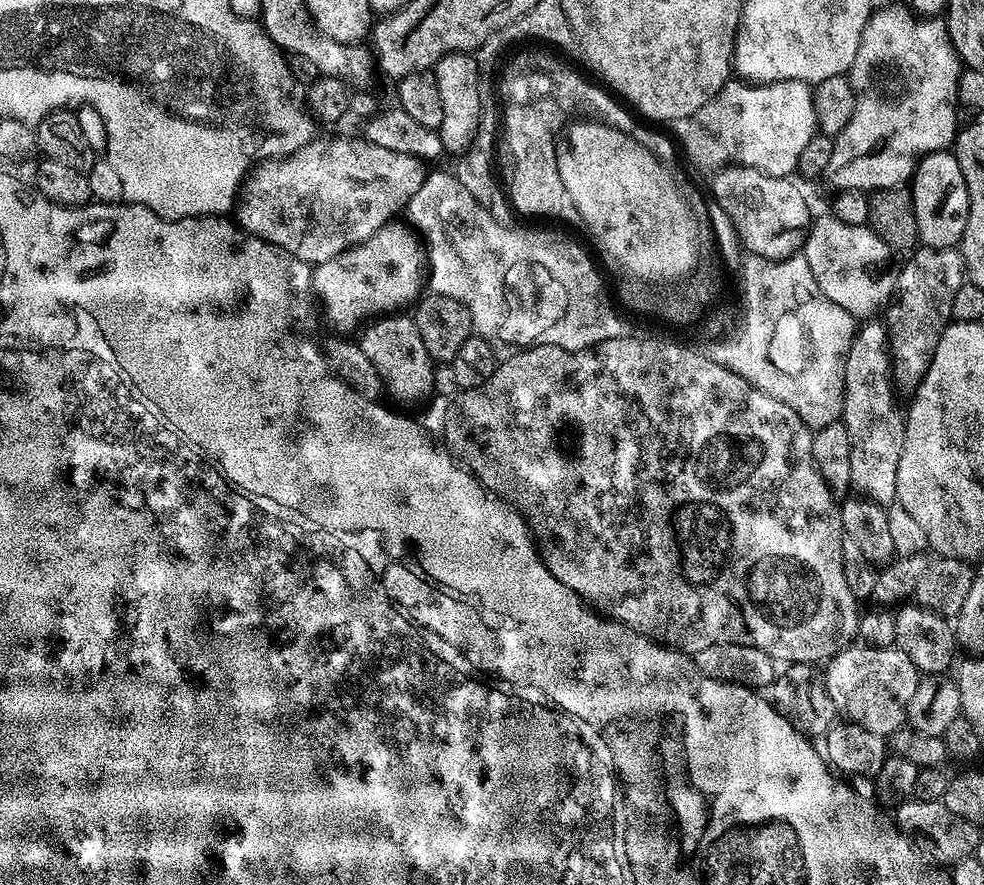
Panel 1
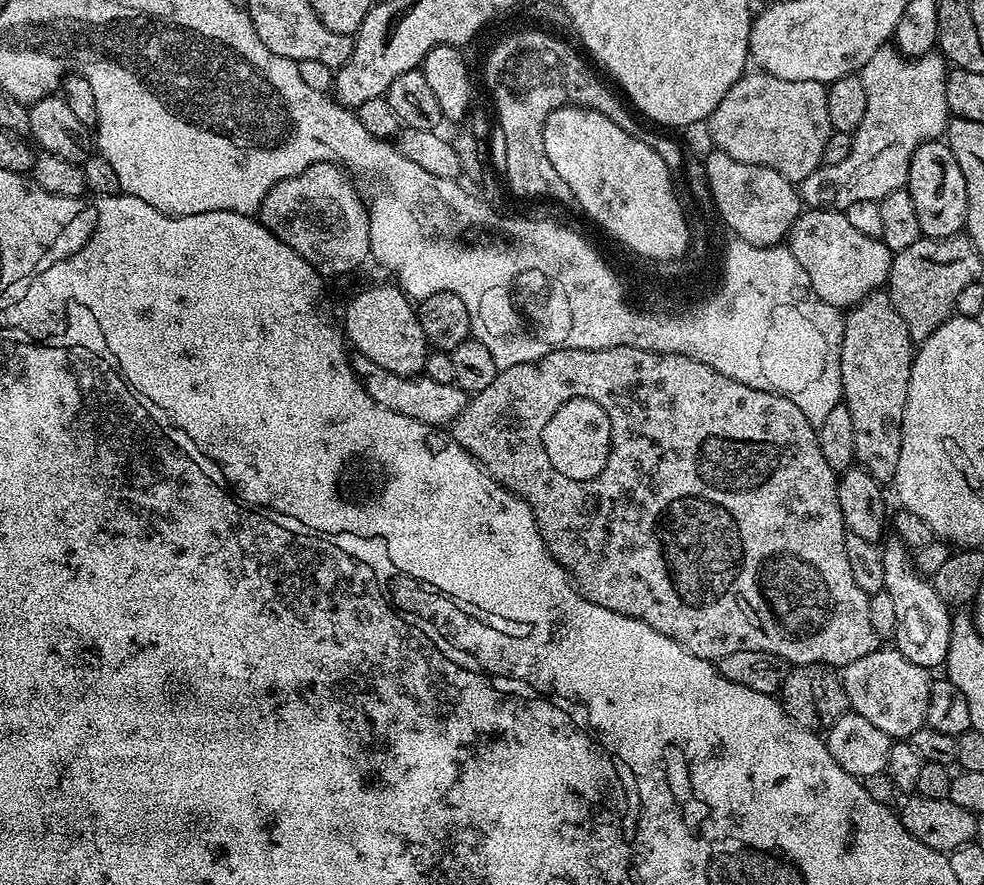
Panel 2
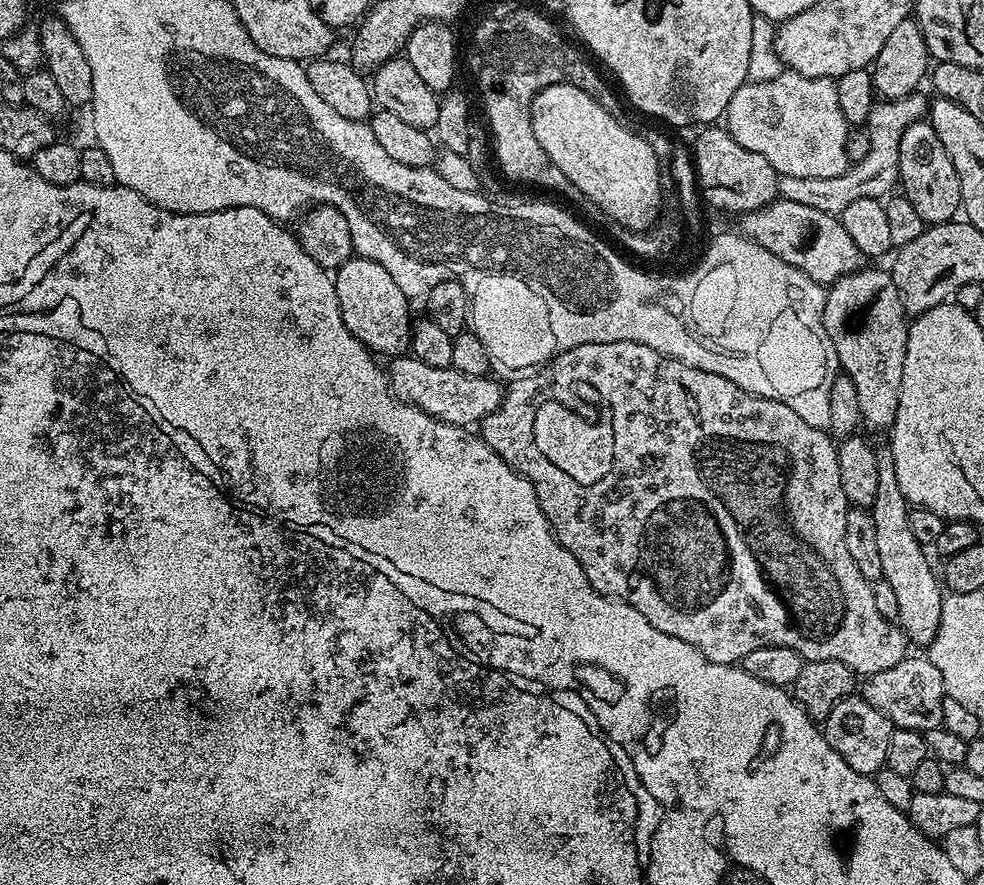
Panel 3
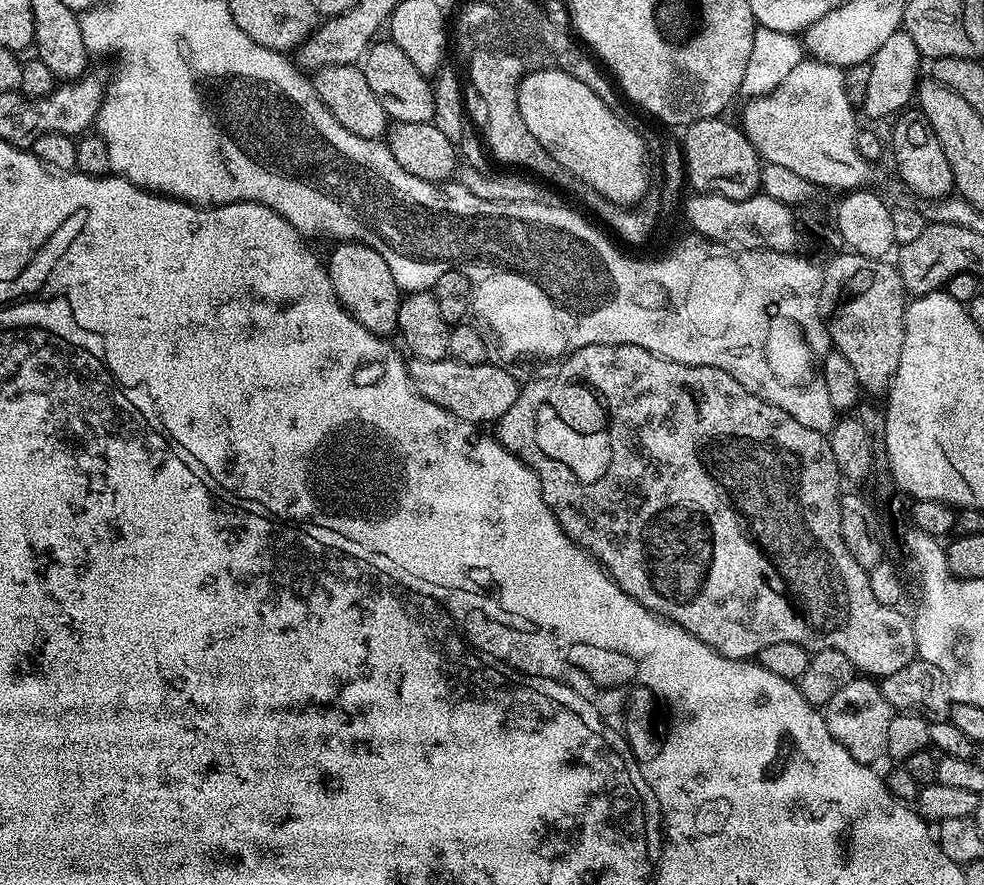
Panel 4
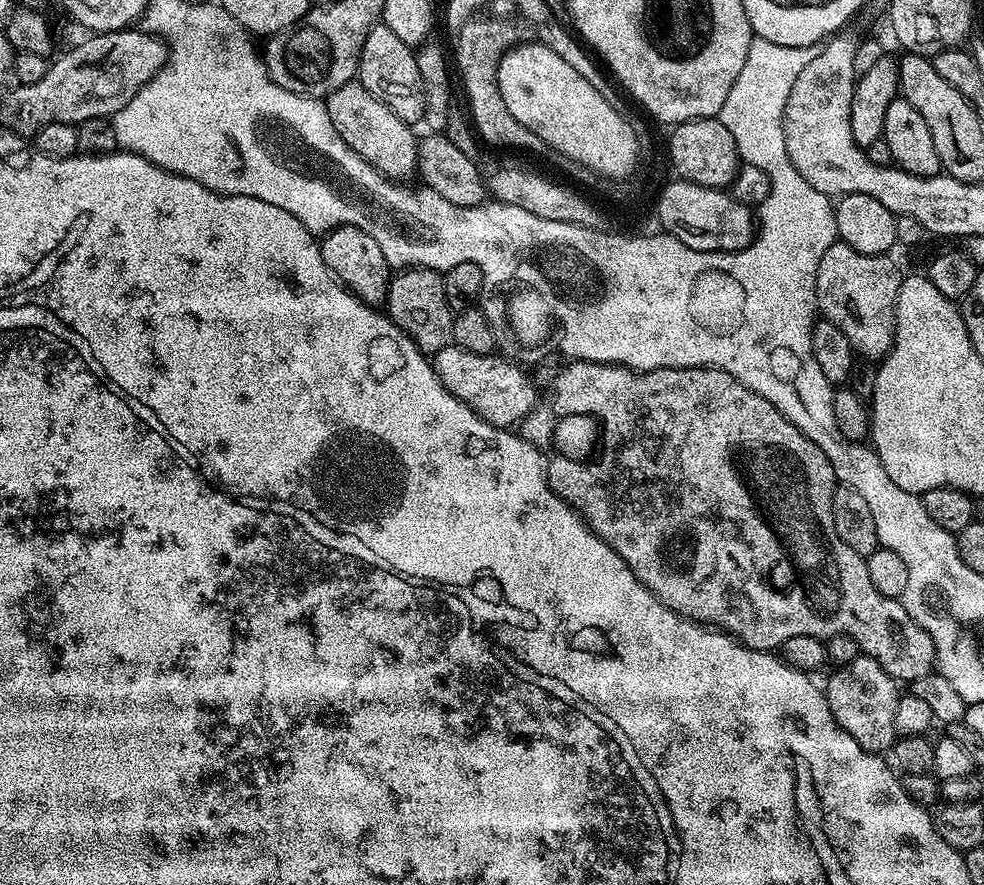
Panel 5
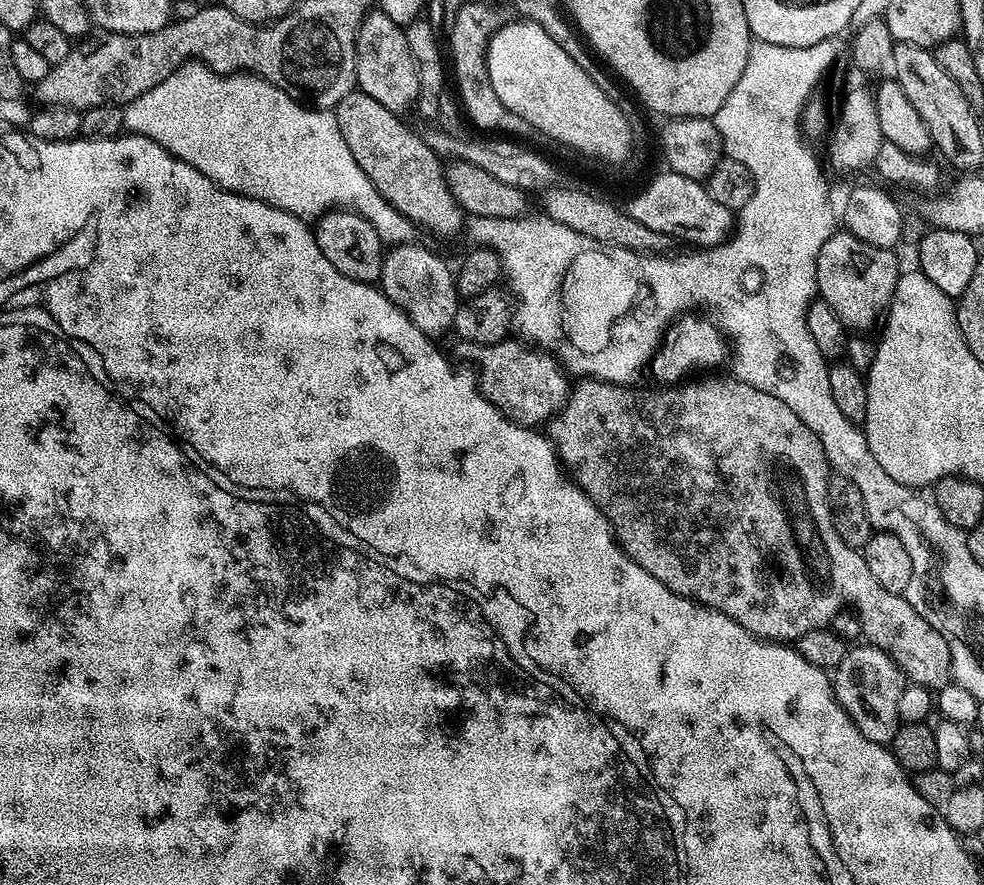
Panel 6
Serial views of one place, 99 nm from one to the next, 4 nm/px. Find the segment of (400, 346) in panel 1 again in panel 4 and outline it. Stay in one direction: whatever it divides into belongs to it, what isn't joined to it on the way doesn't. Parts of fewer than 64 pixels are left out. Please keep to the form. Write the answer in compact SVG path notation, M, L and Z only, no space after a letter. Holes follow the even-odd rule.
M340 242L326 256L328 277L334 286L334 294L339 298L341 306L348 311L357 322L366 326L368 332L388 338L397 331L398 310L402 299L402 289L394 282L394 274L390 274L390 266L378 250L359 242Z

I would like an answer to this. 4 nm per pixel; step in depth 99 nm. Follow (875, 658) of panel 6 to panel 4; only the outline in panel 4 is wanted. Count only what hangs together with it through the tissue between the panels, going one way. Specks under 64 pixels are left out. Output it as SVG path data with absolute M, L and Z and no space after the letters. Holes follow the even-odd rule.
M854 678L846 686L842 686L842 690L838 690L834 698L830 698L822 715L832 737L843 748L850 750L850 758L869 766L875 765L875 760L885 759L886 737L894 709L875 679Z

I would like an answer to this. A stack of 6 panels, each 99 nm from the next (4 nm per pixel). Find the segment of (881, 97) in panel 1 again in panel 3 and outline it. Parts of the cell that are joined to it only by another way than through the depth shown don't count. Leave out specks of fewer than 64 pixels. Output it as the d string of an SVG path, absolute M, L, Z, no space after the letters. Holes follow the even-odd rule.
M920 94L903 96L897 100L881 99L874 107L868 119L866 129L870 138L870 152L862 161L853 163L845 176L838 178L790 178L780 176L778 192L790 202L799 202L802 206L810 206L813 210L822 210L831 216L839 216L850 202L858 202L858 198L874 198L880 200L887 197L897 187L900 178L900 159L898 146L902 146L902 134L916 120L925 119L926 100Z

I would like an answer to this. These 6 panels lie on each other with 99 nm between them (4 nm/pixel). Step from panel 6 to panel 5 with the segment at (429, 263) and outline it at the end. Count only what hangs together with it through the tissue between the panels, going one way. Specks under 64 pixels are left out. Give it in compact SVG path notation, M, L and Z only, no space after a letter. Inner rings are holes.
M406 268L389 279L386 315L412 339L420 352L431 354L452 343L454 313L450 302L446 302L444 277L432 268Z

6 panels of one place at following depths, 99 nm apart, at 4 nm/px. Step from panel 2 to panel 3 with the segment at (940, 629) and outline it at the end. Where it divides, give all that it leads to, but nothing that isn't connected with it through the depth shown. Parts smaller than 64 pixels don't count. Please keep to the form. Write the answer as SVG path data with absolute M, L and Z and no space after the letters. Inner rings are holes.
M891 447L876 448L878 458L878 490L874 494L871 506L874 518L874 531L878 541L878 551L882 557L882 578L894 586L894 594L898 597L898 614L896 620L904 635L913 645L927 646L938 634L938 626L942 618L942 602L945 593L942 591L938 572L932 569L928 561L925 545L914 538L910 531L908 517L909 503L902 494L902 486L898 486L898 474L894 470L894 458Z

